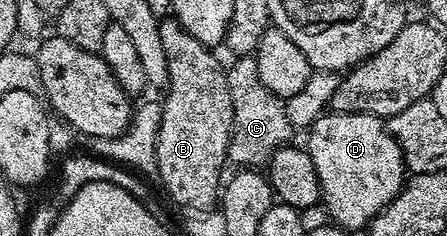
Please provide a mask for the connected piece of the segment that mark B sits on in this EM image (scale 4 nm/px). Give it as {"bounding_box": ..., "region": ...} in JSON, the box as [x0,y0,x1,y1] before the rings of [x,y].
{"bounding_box":[155,19,234,211],"region":[[[174,19],[161,20],[158,27],[158,35],[162,35],[162,51],[166,51],[168,56],[168,83],[166,92],[168,94],[162,97],[160,107],[160,129],[156,133],[156,167],[155,176],[160,176],[160,181],[164,184],[164,189],[168,192],[168,197],[176,205],[181,205],[184,209],[200,209],[196,211],[208,211],[217,204],[218,198],[222,192],[222,176],[224,165],[228,161],[228,141],[232,137],[232,120],[234,119],[234,103],[230,103],[230,87],[228,86],[228,74],[225,66],[220,66],[220,61],[215,57],[213,50],[209,46],[202,44],[190,31],[183,29]]]}

